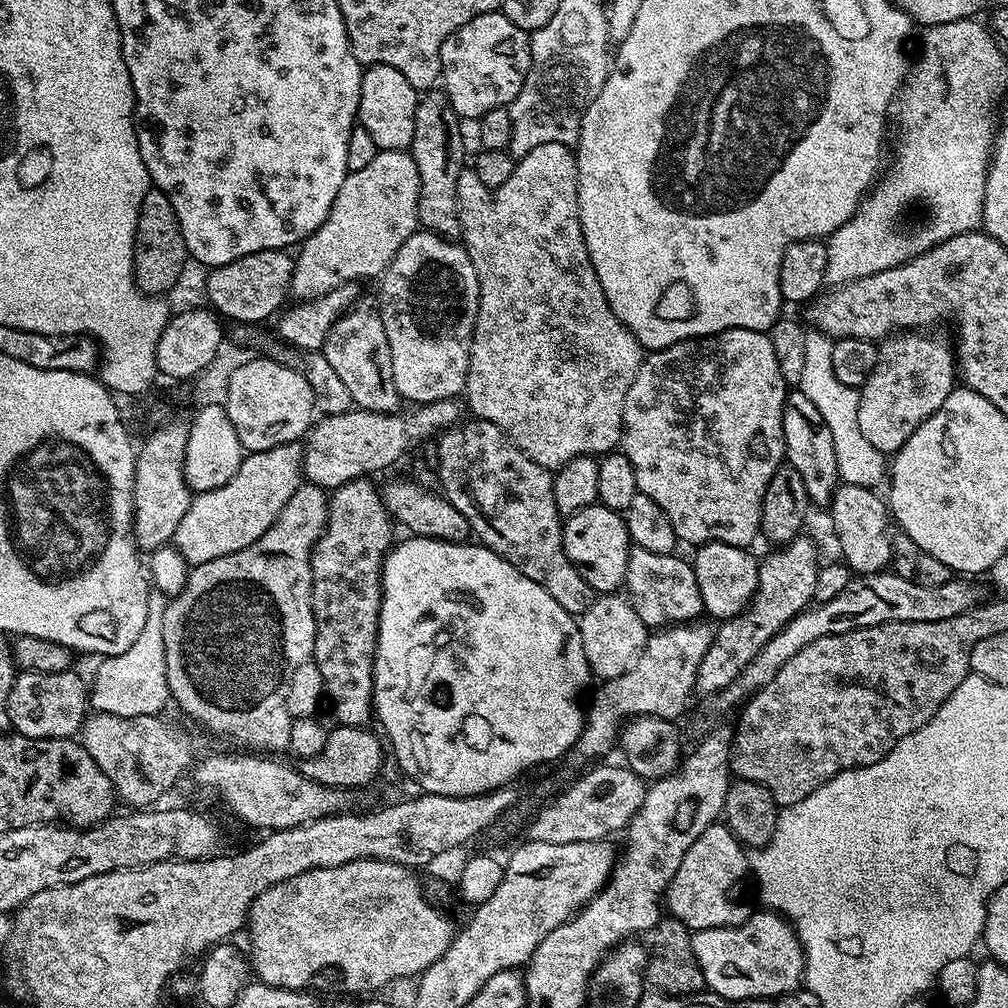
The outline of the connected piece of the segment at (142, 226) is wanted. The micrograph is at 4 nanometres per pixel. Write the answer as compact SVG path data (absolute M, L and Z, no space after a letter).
M150 188L140 207L137 228L137 251L135 258L136 284L148 295L165 295L179 280L186 262L188 247L182 236L181 224L173 210L173 204L163 191Z

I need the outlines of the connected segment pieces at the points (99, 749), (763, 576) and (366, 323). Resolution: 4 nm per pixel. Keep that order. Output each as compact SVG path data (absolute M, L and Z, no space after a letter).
M93 711L85 719L82 729L82 743L84 749L98 762L102 774L110 778L110 782L116 787L117 797L124 800L136 810L144 810L155 805L159 796L164 796L180 780L180 775L187 773L193 767L192 744L172 724L160 720L159 715L155 716L115 716L105 712Z
M801 534L793 540L773 547L771 551L765 560L759 561L758 584L751 604L715 629L710 650L706 650L698 666L694 687L697 693L715 694L730 682L734 682L768 639L775 632L779 632L792 617L805 611L813 603L815 579L818 578L822 565L822 558L816 553L815 542L808 534Z
M361 298L330 326L322 347L326 360L342 378L356 408L371 412L394 412L401 407L398 386L394 386L394 366L390 362L390 342L375 299Z

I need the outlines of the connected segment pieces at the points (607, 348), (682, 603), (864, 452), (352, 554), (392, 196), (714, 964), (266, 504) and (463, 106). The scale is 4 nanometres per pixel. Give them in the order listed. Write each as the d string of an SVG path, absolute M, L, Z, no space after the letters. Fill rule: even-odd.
M542 142L542 146L534 146L530 154L519 157L514 166L514 174L510 174L508 181L502 182L502 186L494 189L482 186L482 182L478 182L476 171L461 170L458 174L456 206L460 214L462 243L470 254L470 262L474 262L474 270L481 273L478 278L480 287L478 318L472 331L470 362L462 393L463 399L468 399L468 408L472 411L469 413L475 419L494 422L494 426L503 430L529 458L538 462L538 466L549 470L560 468L579 456L599 458L613 451L620 444L620 434L624 431L622 410L626 402L626 390L630 390L630 382L634 382L634 374L638 374L642 349L635 334L617 318L614 310L610 310L606 294L602 294L602 282L598 282L598 274L594 274L594 266L586 250L578 214L575 151L562 142ZM487 272L532 272L532 276L487 276Z
M633 547L628 554L628 565L623 587L632 601L638 618L650 630L659 630L668 625L686 624L697 619L704 612L702 594L698 594L698 582L694 570L687 559L679 560L679 555L663 556L650 554L650 550Z
M815 330L805 331L805 357L806 363L802 369L802 382L798 385L798 391L806 394L814 407L822 414L826 421L826 427L834 438L834 458L838 458L838 474L845 484L862 486L863 488L879 489L880 483L886 480L886 456L885 453L874 450L870 442L866 442L862 435L862 429L858 427L858 402L860 394L857 389L848 388L834 374L834 365L830 359L833 337Z
M371 479L354 480L350 484L344 484L331 493L328 501L328 525L324 528L324 533L320 535L320 540L312 548L312 609L316 619L316 641L312 651L312 659L316 661L318 670L322 670L324 679L324 695L327 703L332 703L332 712L336 715L337 725L345 724L355 728L365 727L374 716L372 706L372 679L374 678L374 658L376 657L376 639L378 638L378 626L380 625L380 603L384 597L384 585L382 583L382 573L384 570L384 557L388 555L393 547L394 540L388 536L376 536L376 504L378 508L378 488L372 485Z
M408 150L377 151L374 162L363 170L349 172L326 222L299 245L300 253L295 253L291 295L300 302L316 300L343 284L365 282L383 274L394 254L402 250L402 242L418 231L419 193L418 166L414 166Z
M771 910L753 911L746 922L742 922L733 928L702 928L692 932L692 945L694 946L694 958L698 958L698 966L704 975L704 983L709 993L721 996L723 1000L768 1000L777 996L784 996L788 992L795 992L801 987L804 979L804 948L800 944L800 940L796 936L796 930L788 923L785 917L779 912Z
M300 442L247 453L230 482L193 495L190 510L186 510L182 522L178 522L175 548L192 566L246 550L246 546L258 542L258 538L274 526L294 490L300 488L303 467L304 444Z
M503 11L487 12L478 18L470 18L466 26L458 26L446 42L442 42L442 91L448 97L450 106L456 111L461 121L479 121L490 110L495 108L507 108L522 90L526 82L526 74L532 65L532 42L529 33L522 31L510 18L504 16Z

